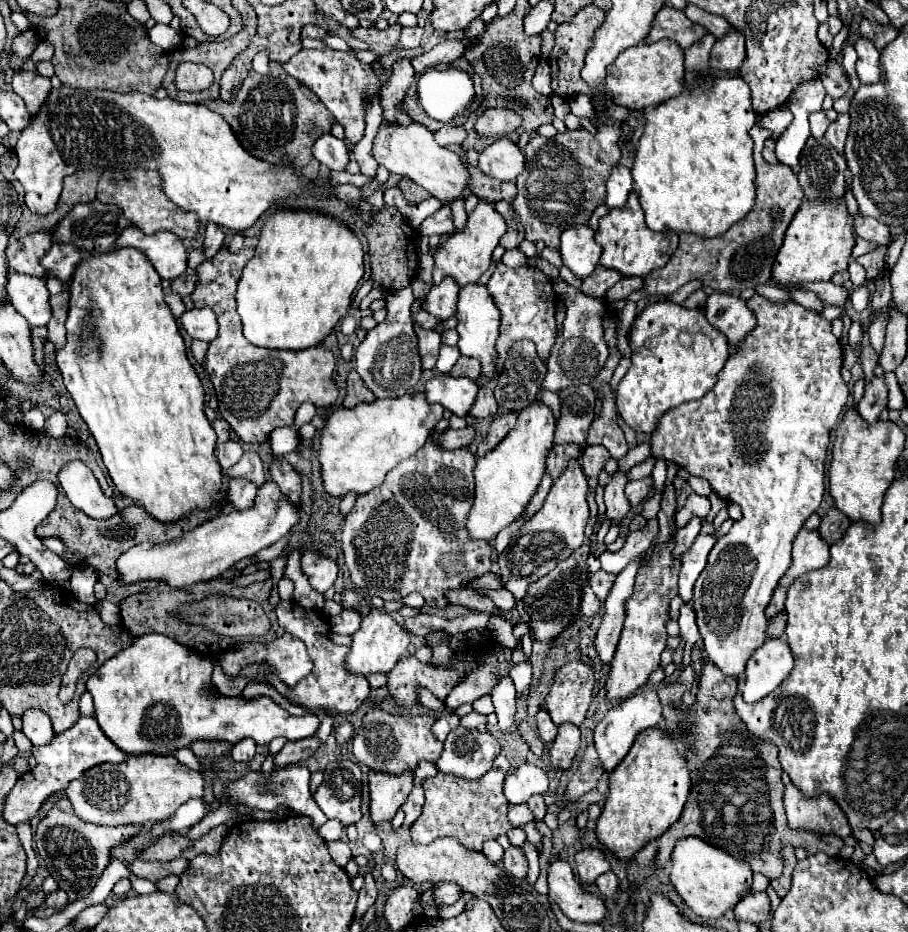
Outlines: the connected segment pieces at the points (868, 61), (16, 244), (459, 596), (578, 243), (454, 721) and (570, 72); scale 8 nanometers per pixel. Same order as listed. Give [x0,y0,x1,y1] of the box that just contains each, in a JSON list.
[[855,38,881,84],[7,232,53,278],[447,586,497,615],[561,226,601,280],[433,714,459,742],[549,4,605,96]]

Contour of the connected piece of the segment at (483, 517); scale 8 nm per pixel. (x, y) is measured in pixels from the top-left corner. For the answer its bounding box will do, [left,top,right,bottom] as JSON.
[467,404,555,540]

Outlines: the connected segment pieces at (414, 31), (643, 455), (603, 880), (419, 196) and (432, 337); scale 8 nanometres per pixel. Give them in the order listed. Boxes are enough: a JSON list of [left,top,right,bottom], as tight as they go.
[[401,26,423,48],[619,440,651,472],[595,872,619,900],[399,178,431,202],[415,326,441,370]]

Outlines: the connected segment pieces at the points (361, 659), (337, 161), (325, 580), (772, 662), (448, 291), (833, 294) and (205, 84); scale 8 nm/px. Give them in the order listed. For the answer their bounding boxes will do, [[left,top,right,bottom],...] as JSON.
[[345,610,409,676],[313,134,349,170],[301,550,337,592],[743,638,793,704],[421,280,459,320],[803,282,849,314],[175,64,213,92]]

